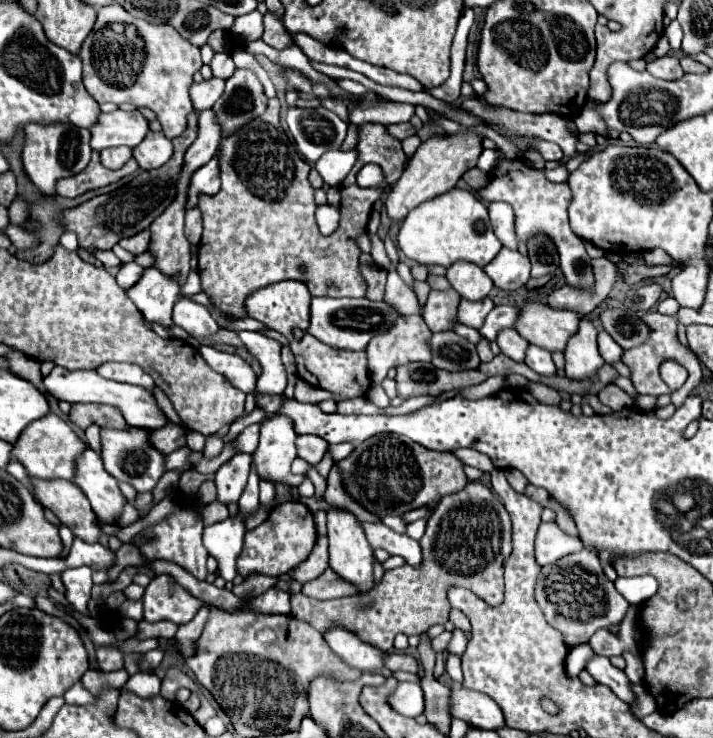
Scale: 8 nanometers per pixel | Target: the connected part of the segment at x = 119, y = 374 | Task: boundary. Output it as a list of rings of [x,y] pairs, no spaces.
[[[102,363],[102,367],[96,367],[96,373],[100,373],[104,379],[142,385],[148,391],[154,389],[152,377],[146,375],[138,365],[132,365],[132,363]]]

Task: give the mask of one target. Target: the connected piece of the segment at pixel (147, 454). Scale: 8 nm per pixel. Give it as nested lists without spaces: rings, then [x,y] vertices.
[[[126,425],[124,429],[104,427],[100,429],[100,445],[102,445],[100,457],[106,471],[118,481],[130,483],[138,493],[154,491],[156,483],[166,473],[166,455],[154,449],[154,445],[150,443],[150,431],[146,431],[144,427],[130,427],[130,425]]]

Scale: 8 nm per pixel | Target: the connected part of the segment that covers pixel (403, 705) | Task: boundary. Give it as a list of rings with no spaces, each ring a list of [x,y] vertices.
[[[400,683],[396,691],[390,695],[390,705],[406,715],[406,717],[418,717],[424,713],[424,695],[420,685],[416,683]]]

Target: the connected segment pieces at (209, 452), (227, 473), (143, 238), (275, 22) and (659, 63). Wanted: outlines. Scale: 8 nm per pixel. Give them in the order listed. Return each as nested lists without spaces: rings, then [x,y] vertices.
[[[209,436],[205,443],[204,456],[211,459],[220,454],[224,446],[222,439],[214,436]]]
[[[236,453],[234,459],[230,459],[230,463],[224,463],[214,477],[218,477],[216,485],[218,485],[218,501],[228,505],[228,503],[236,503],[246,487],[248,481],[248,471],[250,471],[250,463],[252,463],[252,455],[246,453]]]
[[[142,231],[138,235],[132,235],[130,239],[120,239],[118,245],[122,245],[124,249],[128,249],[132,253],[144,253],[148,249],[148,241],[150,241],[148,235],[150,235],[148,231]]]
[[[268,11],[262,21],[264,21],[264,41],[266,41],[270,47],[284,49],[286,45],[292,43],[292,37],[290,37],[290,33],[284,29],[284,25],[282,25],[282,21],[280,21],[278,15],[274,17],[274,13]]]
[[[658,57],[656,61],[648,63],[646,71],[658,79],[666,79],[666,81],[674,81],[680,79],[684,75],[680,61],[676,57]]]

